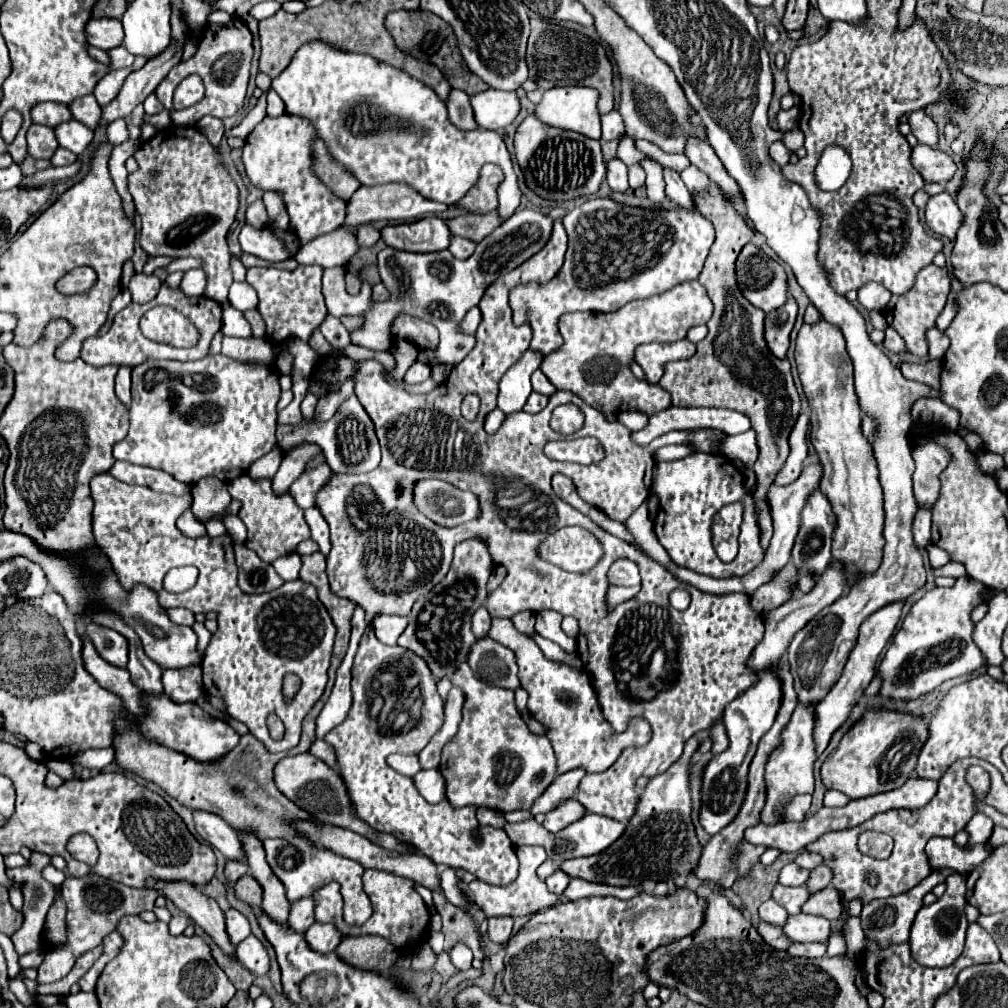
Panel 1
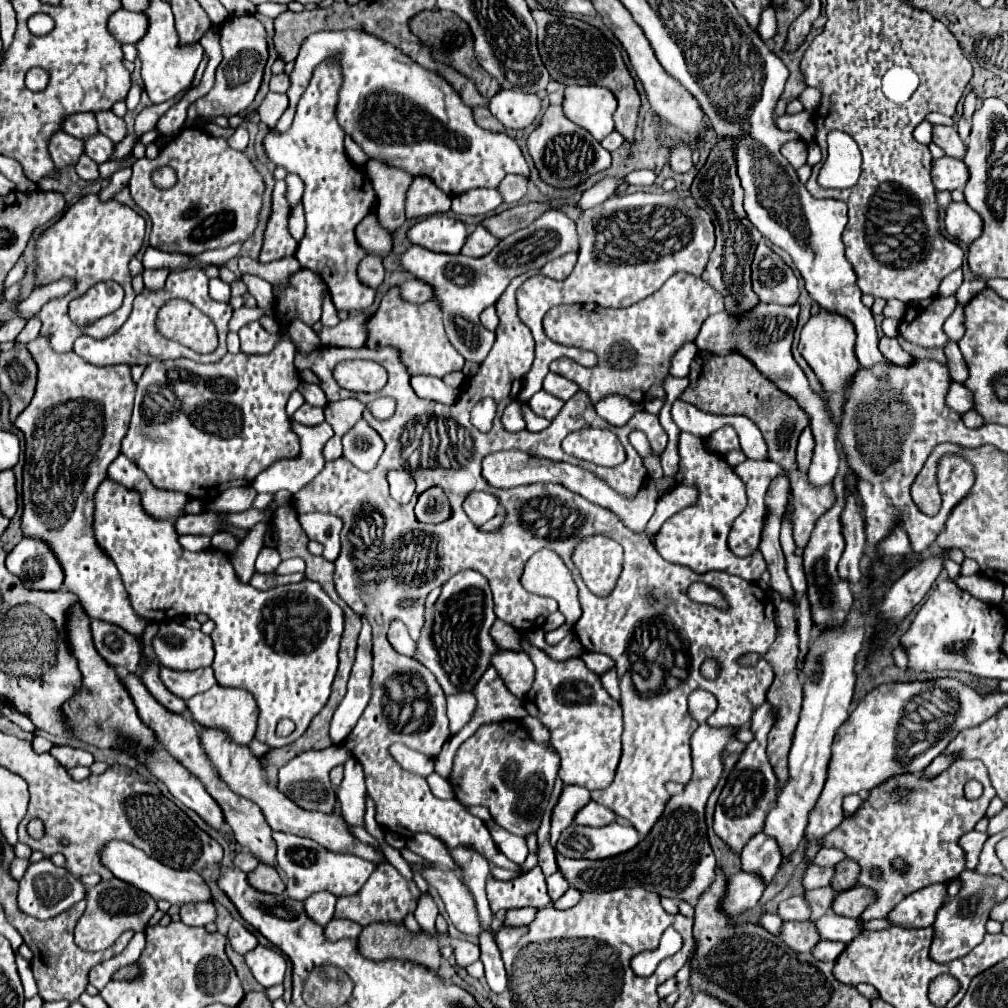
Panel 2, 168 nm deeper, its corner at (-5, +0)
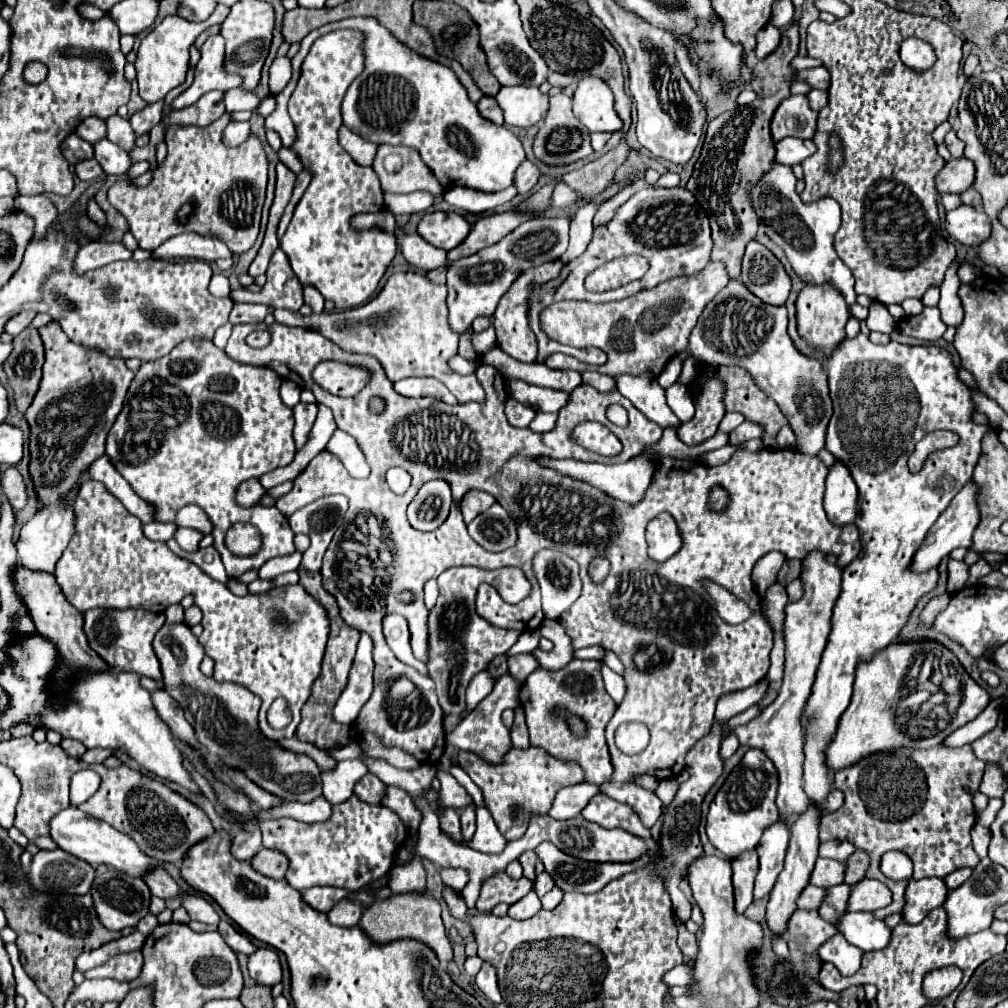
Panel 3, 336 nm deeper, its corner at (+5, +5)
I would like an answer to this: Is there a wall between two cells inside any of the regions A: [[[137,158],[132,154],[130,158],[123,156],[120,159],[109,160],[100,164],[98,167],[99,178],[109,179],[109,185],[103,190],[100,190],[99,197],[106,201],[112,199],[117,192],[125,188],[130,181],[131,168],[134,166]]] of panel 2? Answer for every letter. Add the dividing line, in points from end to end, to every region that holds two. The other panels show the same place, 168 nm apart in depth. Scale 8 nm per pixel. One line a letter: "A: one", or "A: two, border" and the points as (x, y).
A: two, border (130, 169), (127, 165), (122, 165), (108, 178)

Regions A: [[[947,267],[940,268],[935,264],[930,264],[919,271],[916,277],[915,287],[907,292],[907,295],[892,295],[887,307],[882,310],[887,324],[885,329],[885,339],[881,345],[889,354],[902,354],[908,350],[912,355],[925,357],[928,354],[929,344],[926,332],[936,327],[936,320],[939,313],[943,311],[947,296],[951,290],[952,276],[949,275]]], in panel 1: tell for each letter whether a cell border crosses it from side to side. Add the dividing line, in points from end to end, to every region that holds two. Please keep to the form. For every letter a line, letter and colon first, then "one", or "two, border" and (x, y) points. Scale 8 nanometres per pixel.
A: two, border (889, 327), (896, 331), (906, 349)

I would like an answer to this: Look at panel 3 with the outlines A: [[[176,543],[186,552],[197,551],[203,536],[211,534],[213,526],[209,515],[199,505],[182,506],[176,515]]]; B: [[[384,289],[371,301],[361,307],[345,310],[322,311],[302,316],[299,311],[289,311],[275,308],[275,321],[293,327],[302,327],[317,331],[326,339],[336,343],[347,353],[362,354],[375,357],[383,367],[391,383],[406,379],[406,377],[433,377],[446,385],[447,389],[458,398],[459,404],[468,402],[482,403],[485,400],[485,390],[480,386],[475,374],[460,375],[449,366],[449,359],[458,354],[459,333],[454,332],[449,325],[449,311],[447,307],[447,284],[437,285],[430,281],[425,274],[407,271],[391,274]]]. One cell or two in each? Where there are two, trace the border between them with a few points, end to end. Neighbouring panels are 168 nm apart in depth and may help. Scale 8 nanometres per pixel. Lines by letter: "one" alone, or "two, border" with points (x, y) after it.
A: two, border (177, 527), (186, 526), (193, 528), (202, 536)
B: one

